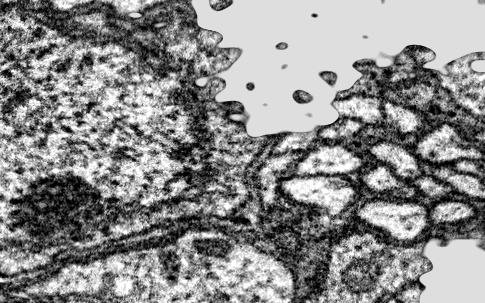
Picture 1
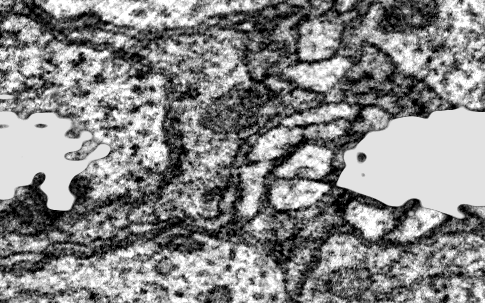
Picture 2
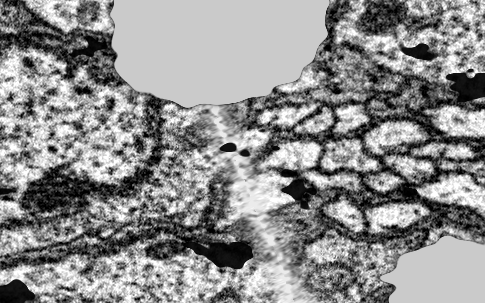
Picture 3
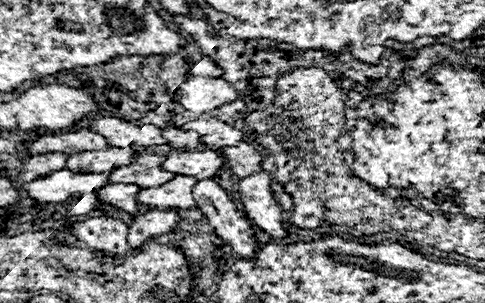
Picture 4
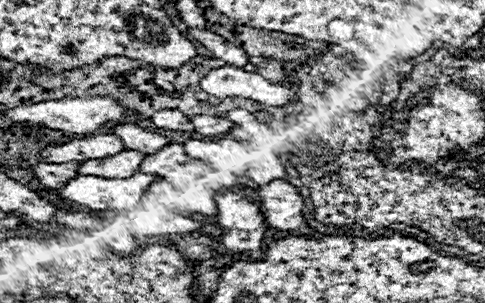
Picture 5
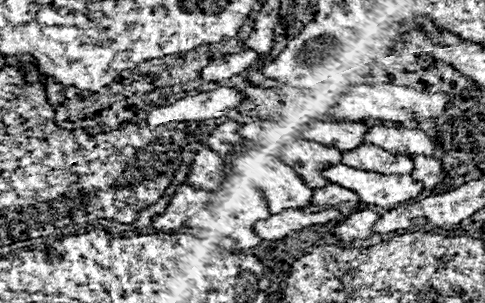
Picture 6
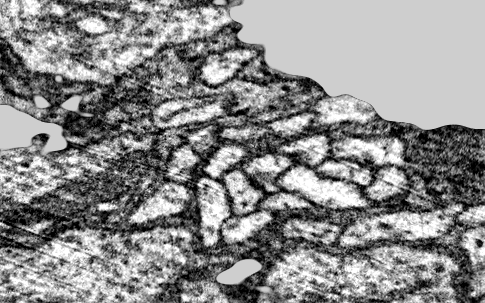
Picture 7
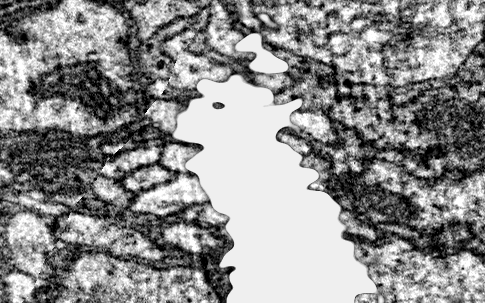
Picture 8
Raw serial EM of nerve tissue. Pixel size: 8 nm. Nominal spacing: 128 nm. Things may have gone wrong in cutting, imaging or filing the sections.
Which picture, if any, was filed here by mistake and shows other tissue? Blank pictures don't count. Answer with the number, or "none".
none

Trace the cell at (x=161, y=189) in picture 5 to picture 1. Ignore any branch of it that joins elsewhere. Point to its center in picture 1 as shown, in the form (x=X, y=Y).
(x=429, y=187)

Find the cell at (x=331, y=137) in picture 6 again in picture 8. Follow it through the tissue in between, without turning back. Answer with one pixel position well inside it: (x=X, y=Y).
(x=178, y=157)

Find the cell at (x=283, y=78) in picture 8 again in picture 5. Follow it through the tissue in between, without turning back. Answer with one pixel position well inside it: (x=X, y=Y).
(x=220, y=49)

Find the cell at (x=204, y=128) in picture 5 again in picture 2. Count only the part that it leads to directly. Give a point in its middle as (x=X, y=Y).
(x=333, y=131)

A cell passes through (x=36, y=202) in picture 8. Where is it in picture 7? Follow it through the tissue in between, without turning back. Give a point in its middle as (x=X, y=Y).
(x=476, y=215)

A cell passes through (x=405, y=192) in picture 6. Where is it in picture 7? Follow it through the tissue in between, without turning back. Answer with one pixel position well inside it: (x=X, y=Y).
(x=325, y=193)

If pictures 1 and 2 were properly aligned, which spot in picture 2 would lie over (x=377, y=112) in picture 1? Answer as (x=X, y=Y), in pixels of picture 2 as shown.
(x=373, y=114)

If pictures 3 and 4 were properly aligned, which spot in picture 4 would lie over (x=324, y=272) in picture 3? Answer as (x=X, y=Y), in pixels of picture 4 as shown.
(x=158, y=286)

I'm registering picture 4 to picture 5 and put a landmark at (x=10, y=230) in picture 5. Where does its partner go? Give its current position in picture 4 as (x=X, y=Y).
(x=15, y=229)

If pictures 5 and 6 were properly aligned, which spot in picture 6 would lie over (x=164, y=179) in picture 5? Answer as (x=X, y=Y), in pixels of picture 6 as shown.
(x=346, y=177)

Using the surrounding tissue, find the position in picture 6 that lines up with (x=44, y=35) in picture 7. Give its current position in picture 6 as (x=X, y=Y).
(x=34, y=41)

